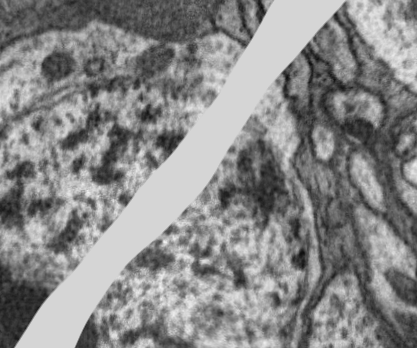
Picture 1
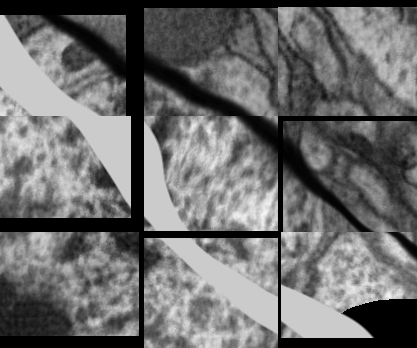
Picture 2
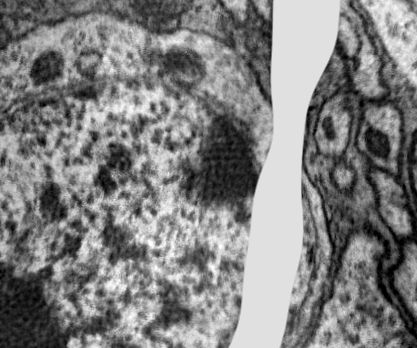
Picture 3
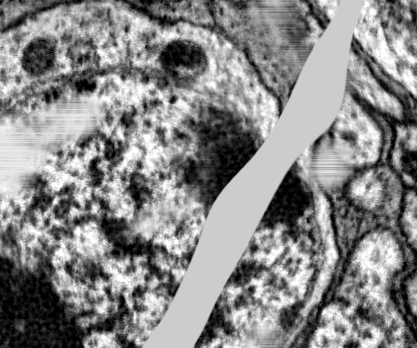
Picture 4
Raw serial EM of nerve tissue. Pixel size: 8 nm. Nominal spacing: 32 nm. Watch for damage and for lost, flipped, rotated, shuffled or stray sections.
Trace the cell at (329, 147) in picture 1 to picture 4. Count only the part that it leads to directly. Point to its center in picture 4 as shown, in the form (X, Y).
(360, 136)

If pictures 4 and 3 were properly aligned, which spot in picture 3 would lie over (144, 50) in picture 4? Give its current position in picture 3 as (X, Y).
(146, 57)

